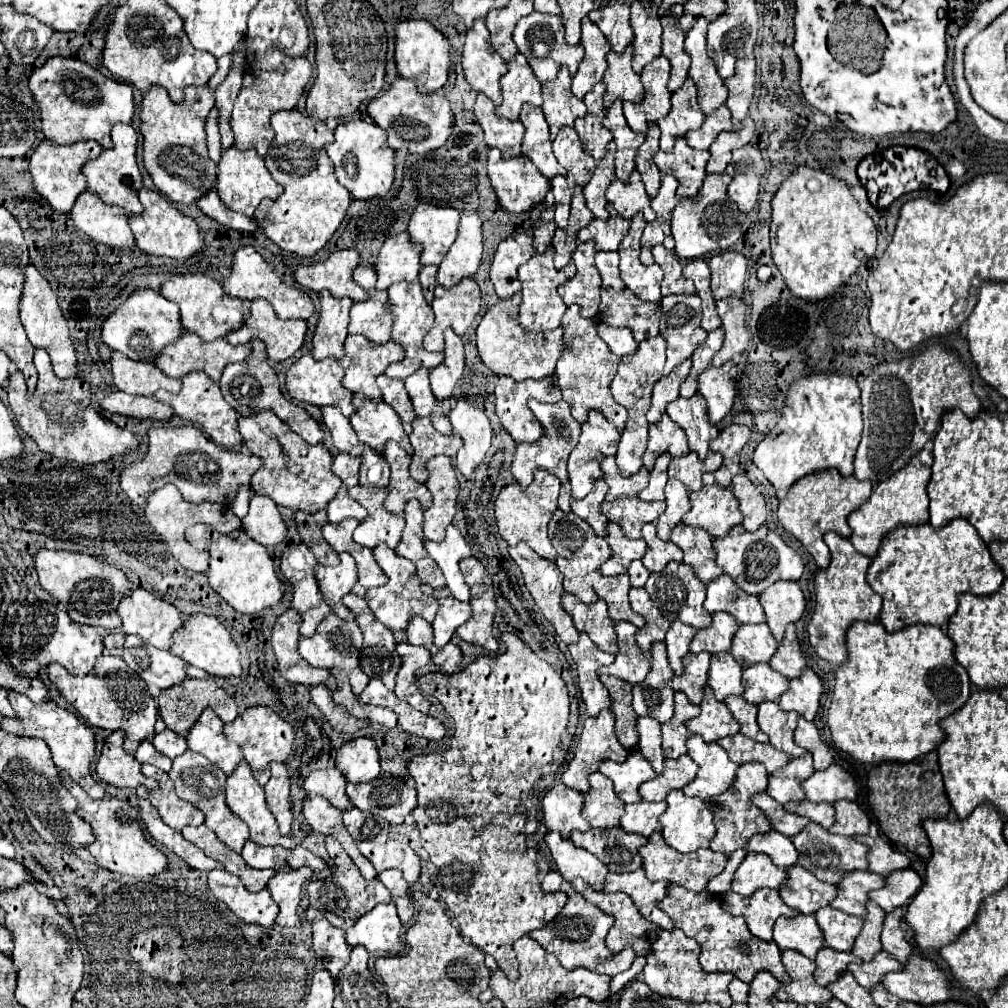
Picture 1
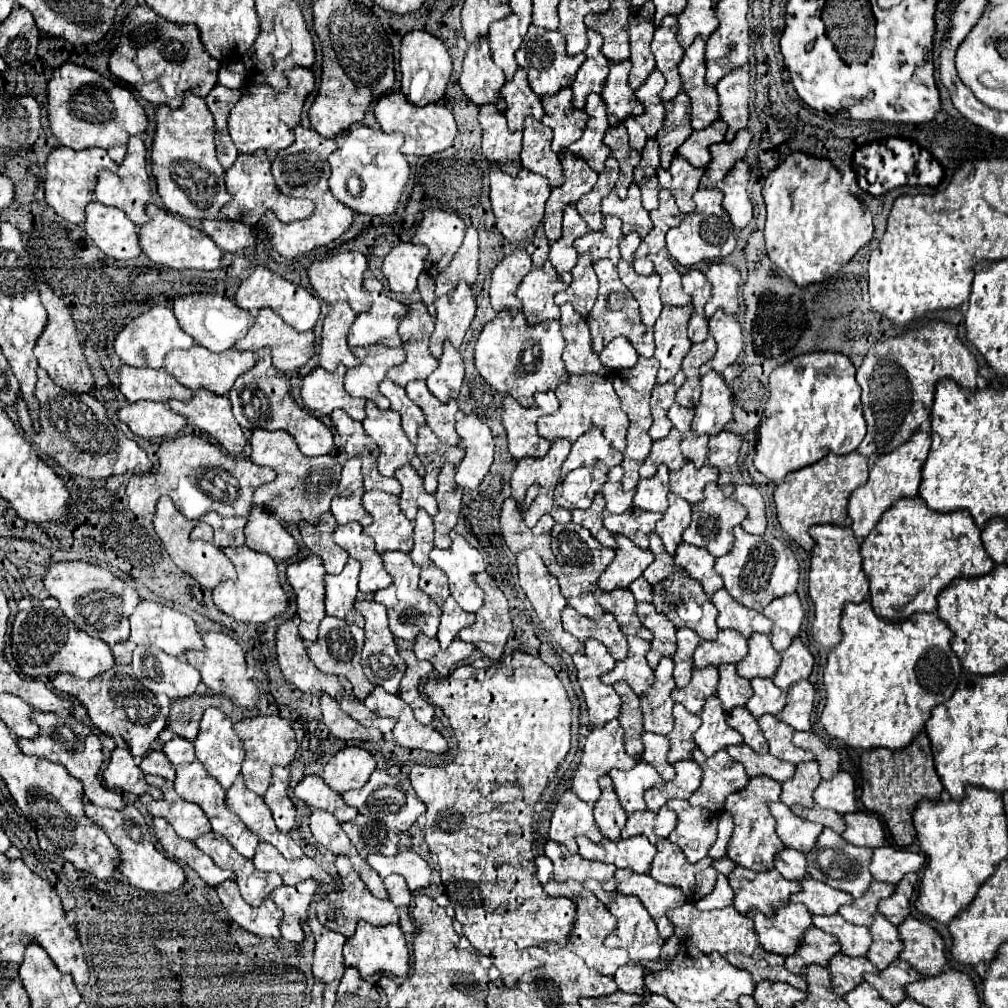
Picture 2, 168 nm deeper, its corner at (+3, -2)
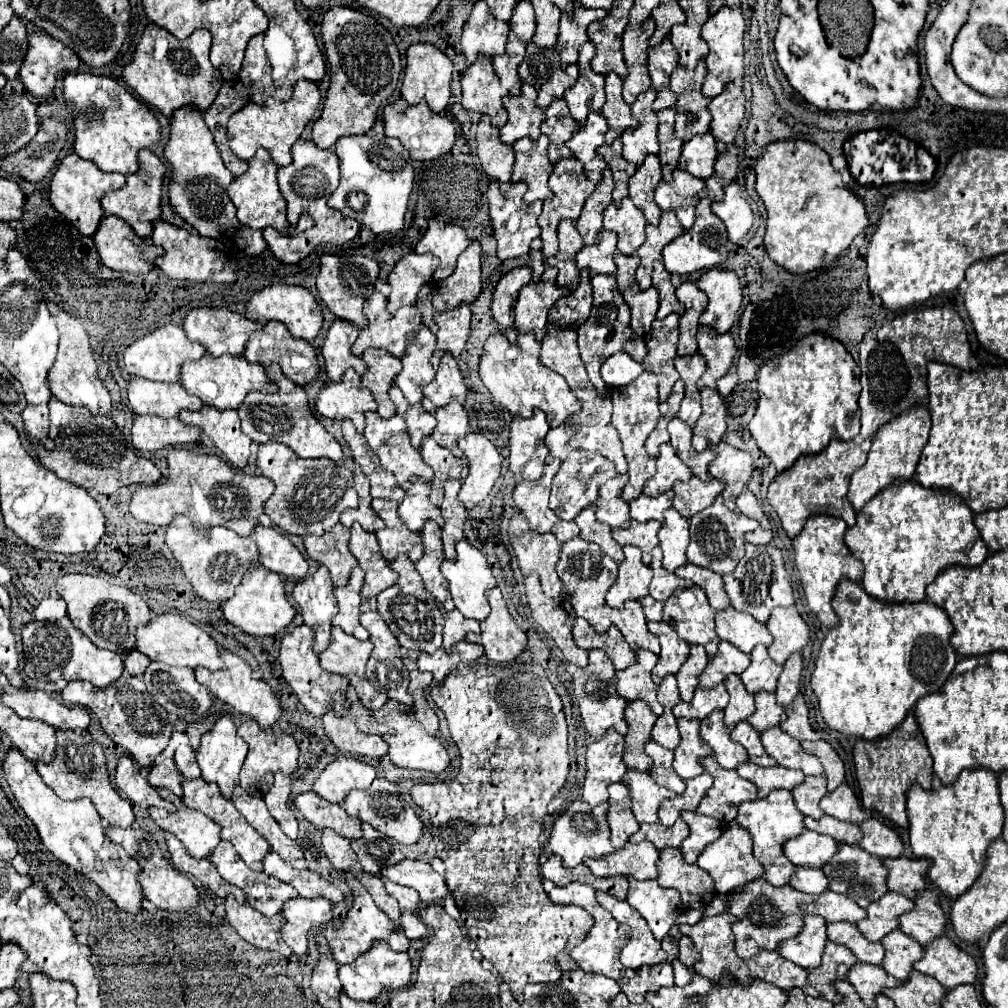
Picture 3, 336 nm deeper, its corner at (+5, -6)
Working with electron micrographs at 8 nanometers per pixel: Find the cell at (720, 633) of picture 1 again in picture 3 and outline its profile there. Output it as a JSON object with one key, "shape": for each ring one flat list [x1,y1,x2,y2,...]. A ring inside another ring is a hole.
{"shape":[[722,641,718,655,710,659,706,671,700,675,700,687,714,687,728,675,740,675,750,665,750,657,736,649,732,643]]}

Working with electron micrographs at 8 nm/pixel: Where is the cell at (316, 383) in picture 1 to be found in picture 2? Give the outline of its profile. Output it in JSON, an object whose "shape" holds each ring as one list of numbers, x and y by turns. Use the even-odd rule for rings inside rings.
{"shape":[[314,367,308,375,302,377,300,395,302,395,304,407,310,411,320,411,328,415,334,409,342,409,354,421,364,419,366,401,348,395,344,391,342,377,336,373,328,373,322,367]]}

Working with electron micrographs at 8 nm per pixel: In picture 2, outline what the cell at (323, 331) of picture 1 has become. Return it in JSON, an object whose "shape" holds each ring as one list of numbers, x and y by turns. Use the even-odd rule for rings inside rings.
{"shape":[[334,303,328,307,322,335,320,335,320,367,326,371,336,371,338,365,356,367,360,359,356,359,350,353,350,347,346,343,346,335,350,325,354,323,356,313,348,303]]}

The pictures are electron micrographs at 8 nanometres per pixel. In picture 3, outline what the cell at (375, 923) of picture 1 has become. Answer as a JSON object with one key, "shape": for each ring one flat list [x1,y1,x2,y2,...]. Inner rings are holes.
{"shape":[[378,941,368,953,360,955,354,963,340,967,342,991,356,1001,376,1001,384,991,396,991,410,985,412,965,406,953,396,953,388,947,388,943]]}

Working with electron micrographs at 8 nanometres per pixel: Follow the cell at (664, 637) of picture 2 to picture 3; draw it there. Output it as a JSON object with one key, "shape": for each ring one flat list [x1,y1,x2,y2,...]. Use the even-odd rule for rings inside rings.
{"shape":[[650,621,648,629,660,639,660,645,662,645,660,661,658,661,658,665,652,671,652,681,656,685,660,685,662,679,664,679,664,675,676,673,682,667,684,659,688,659,690,645,682,637,678,637,676,629,672,625,668,625,668,623]]}

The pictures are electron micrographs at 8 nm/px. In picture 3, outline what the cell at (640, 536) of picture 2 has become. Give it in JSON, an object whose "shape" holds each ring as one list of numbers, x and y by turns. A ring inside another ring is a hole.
{"shape":[[630,521,630,527,624,529,624,527,616,527,612,529,612,535,614,539,620,543,620,545,634,545,638,547,642,553,642,561,646,565,650,565,650,551,654,547,658,547,658,531,660,531,660,523,658,521,648,521,648,523,638,523,638,521]]}

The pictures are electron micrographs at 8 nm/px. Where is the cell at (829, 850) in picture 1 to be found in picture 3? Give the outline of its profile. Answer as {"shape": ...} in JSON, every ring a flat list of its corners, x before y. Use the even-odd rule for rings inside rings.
{"shape":[[840,845,838,855,834,855,828,863,828,867,824,867,826,877,830,879,830,889,842,895,848,895,850,899,854,899,862,909,866,909,872,901,880,899,888,887,886,887,886,877,888,871,884,871,884,863,880,857,876,855,868,855,866,851,862,851,858,845]]}

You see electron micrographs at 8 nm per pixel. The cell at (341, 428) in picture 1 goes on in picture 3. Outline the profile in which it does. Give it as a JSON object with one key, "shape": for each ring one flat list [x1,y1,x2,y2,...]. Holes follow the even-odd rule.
{"shape":[[344,421,342,433,344,433,344,439,346,439,346,443,350,445,352,457,354,457,354,461,360,465,360,469,362,469,368,477,374,475,376,471,380,471,378,455,368,447,364,435,360,435,360,433,354,429,354,423,352,423,352,421]]}

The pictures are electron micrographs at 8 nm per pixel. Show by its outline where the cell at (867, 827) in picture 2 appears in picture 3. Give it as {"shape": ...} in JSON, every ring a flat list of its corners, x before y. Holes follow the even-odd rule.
{"shape":[[868,819,860,825,860,831,864,833,860,847,864,851,868,851,870,855,878,855,882,859,902,855,904,847,902,847,898,833,890,825,886,825,884,821]]}

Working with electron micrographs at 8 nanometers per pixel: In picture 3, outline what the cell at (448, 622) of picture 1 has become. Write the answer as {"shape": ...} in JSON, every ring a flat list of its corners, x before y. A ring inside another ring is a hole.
{"shape":[[460,611,446,613,446,625,444,625,444,649,450,651,450,647,458,641,464,641,468,633,480,633,480,623,474,619,466,619]]}

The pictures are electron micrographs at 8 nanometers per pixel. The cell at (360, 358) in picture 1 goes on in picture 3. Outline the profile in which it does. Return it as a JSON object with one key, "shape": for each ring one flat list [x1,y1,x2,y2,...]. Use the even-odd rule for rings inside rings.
{"shape":[[366,349,362,359,366,361,368,371,362,375,360,383,374,393,376,403,378,403,378,413,384,419,388,419,396,413,396,407,388,397,388,389,392,387,392,381,400,373,402,363,400,359,396,359,384,349]]}

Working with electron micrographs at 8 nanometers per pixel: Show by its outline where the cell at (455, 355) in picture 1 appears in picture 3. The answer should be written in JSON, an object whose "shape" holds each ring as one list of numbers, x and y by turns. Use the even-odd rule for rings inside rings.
{"shape":[[444,353,434,381,424,387,424,397,428,397,436,407,448,405,452,397,464,403,466,399,464,377,450,353]]}

